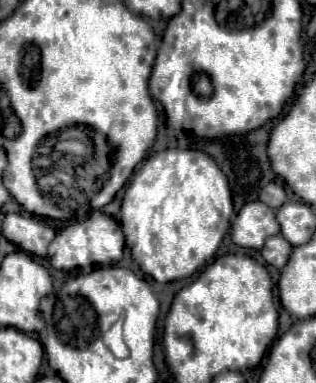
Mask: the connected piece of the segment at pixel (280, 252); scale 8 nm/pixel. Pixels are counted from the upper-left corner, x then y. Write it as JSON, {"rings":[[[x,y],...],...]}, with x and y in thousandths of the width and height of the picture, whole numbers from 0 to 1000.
{"rings":[[[870,614],[870,619],[845,624],[845,634],[826,650],[826,666],[851,692],[864,692],[877,702],[896,702],[908,692],[921,650],[927,650],[921,634],[908,634],[889,614]]]}

